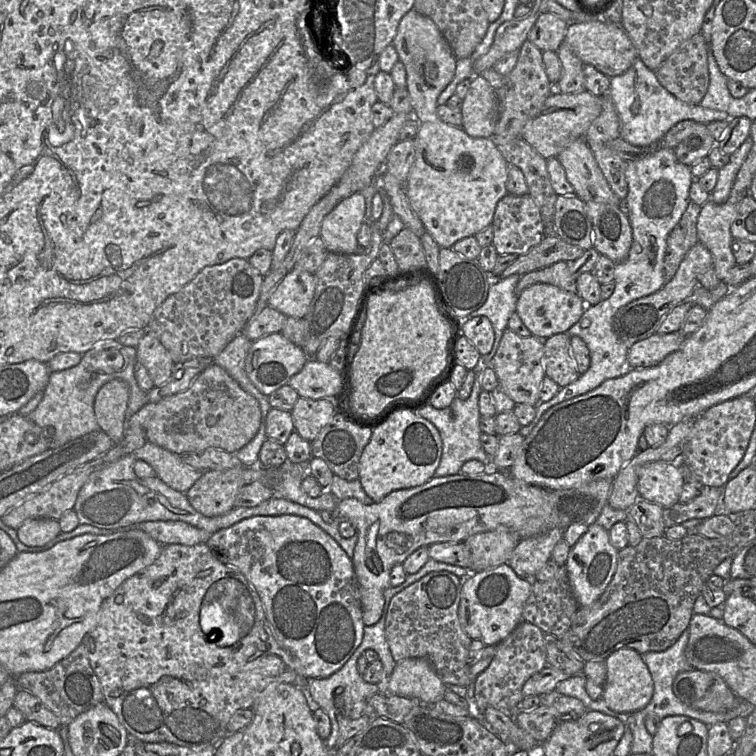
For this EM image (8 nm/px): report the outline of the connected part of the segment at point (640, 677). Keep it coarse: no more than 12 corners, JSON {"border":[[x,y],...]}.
{"border":[[641,654],[605,659],[602,700],[613,711],[643,709],[653,680]]}

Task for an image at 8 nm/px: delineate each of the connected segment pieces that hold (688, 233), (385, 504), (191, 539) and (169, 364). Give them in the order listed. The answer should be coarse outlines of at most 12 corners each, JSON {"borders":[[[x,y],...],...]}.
{"borders":[[[690,201],[668,235],[664,276],[673,279],[699,242],[701,208]],[[486,469],[432,477],[332,517],[356,528],[362,620],[418,548],[564,530],[582,499]],[[183,521],[134,525],[162,545],[206,543],[211,533]],[[151,332],[136,346],[137,362],[154,386],[164,385],[175,365]]]}

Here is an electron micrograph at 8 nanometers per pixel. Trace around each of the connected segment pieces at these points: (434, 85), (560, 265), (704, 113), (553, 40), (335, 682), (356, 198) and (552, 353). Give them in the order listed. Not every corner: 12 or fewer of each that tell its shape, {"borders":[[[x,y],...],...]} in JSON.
{"borders":[[[413,8],[392,44],[419,123],[405,183],[441,248],[491,226],[508,163],[438,117],[458,59]],[[569,263],[521,275],[516,294],[536,283],[577,293]],[[640,58],[610,79],[620,137],[637,147],[680,121],[728,121],[673,96]],[[542,13],[528,41],[542,52],[557,52],[568,22]],[[353,653],[327,678],[307,679],[312,704],[328,714],[325,740],[336,750],[341,728],[364,714],[379,685],[364,681]],[[363,193],[325,216],[319,236],[329,252],[356,253]],[[567,333],[544,340],[543,368],[560,388],[578,372]]]}

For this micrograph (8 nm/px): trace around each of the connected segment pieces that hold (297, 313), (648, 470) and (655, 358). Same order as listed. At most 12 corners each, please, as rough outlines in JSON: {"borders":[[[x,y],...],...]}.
{"borders":[[[293,268],[272,291],[268,306],[304,318],[315,276]],[[677,462],[640,468],[639,499],[679,502],[685,473]],[[681,332],[655,333],[628,350],[632,368],[649,368],[677,351]]]}

